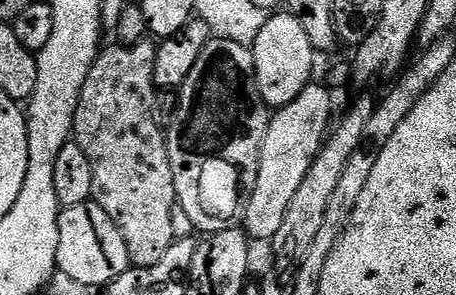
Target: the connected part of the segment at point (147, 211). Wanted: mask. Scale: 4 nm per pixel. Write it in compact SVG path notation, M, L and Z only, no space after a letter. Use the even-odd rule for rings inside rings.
M145 39L139 41L136 45L118 45L113 44L112 49L108 47L101 48L96 55L96 62L90 67L90 75L86 75L86 83L80 92L78 99L78 107L76 114L72 120L72 137L74 143L82 151L82 155L86 157L90 165L90 175L92 176L92 195L91 200L96 201L95 208L99 212L104 213L114 223L116 230L122 235L124 246L128 252L128 260L135 268L145 269L146 267L154 267L154 263L158 263L162 259L162 255L166 255L166 251L172 242L177 240L178 234L174 231L171 222L171 213L176 201L176 188L172 186L172 168L170 167L170 159L168 158L168 142L166 140L165 130L160 129L160 125L156 122L156 113L152 110L152 89L154 90L154 63L156 62L157 46L151 40Z

